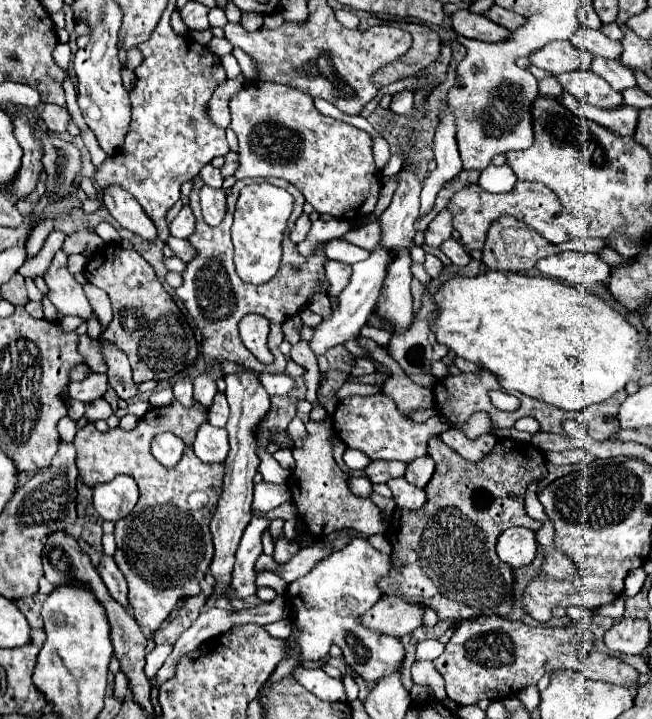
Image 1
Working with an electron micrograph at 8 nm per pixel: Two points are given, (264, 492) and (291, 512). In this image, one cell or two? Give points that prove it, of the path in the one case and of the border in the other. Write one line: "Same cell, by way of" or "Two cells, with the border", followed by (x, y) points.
Two cells, with the border (254, 485), (253, 502), (251, 505), (253, 511), (267, 513), (269, 511), (273, 511), (275, 508), (279, 507), (285, 502), (292, 500)

